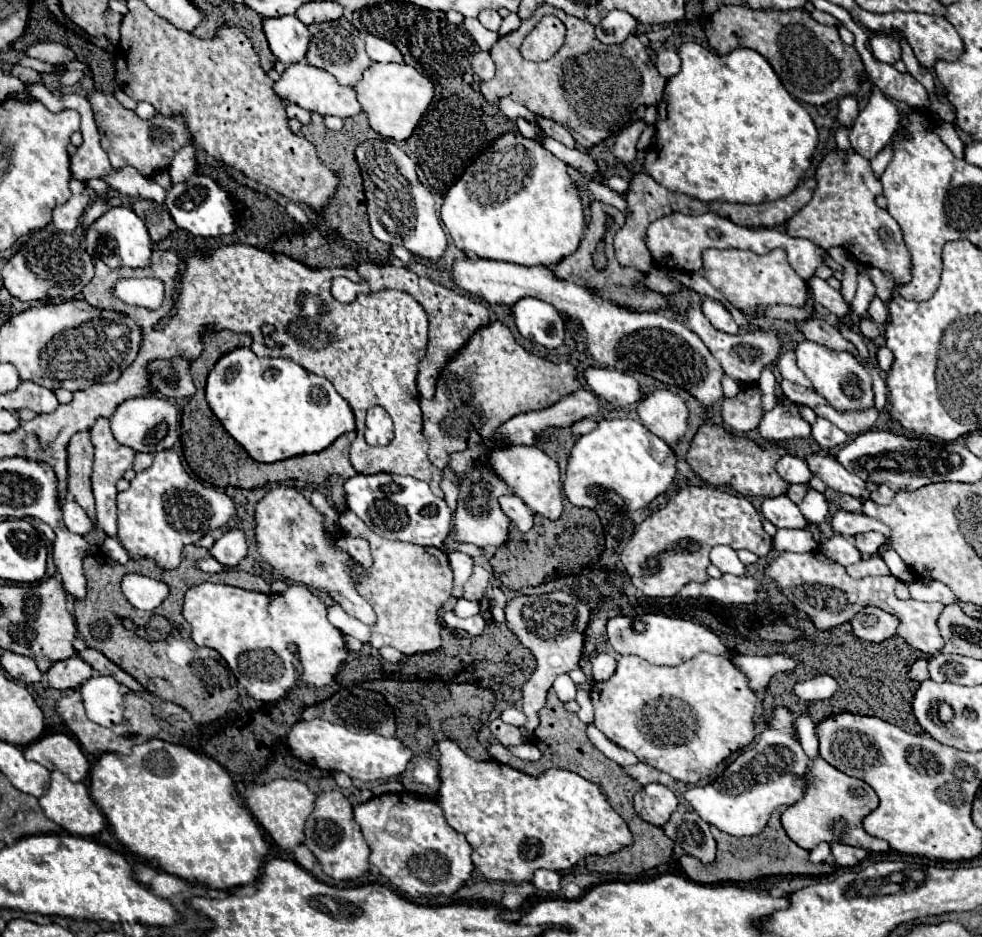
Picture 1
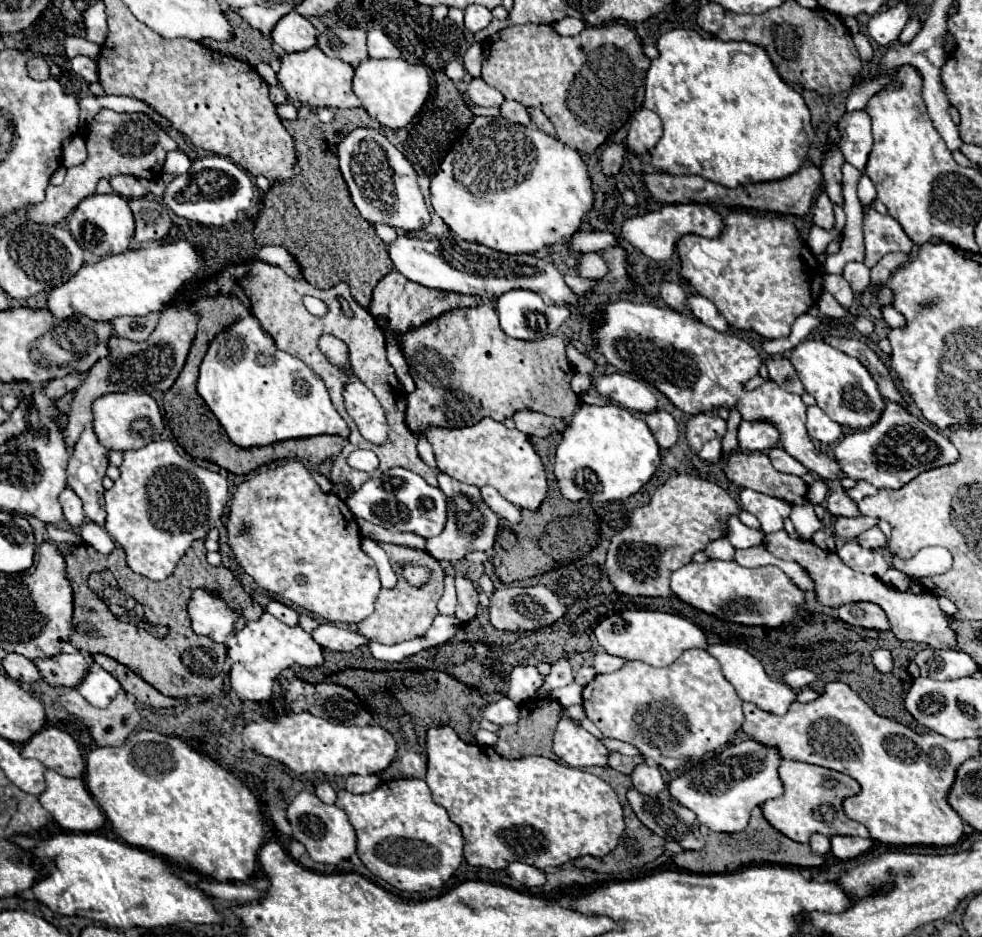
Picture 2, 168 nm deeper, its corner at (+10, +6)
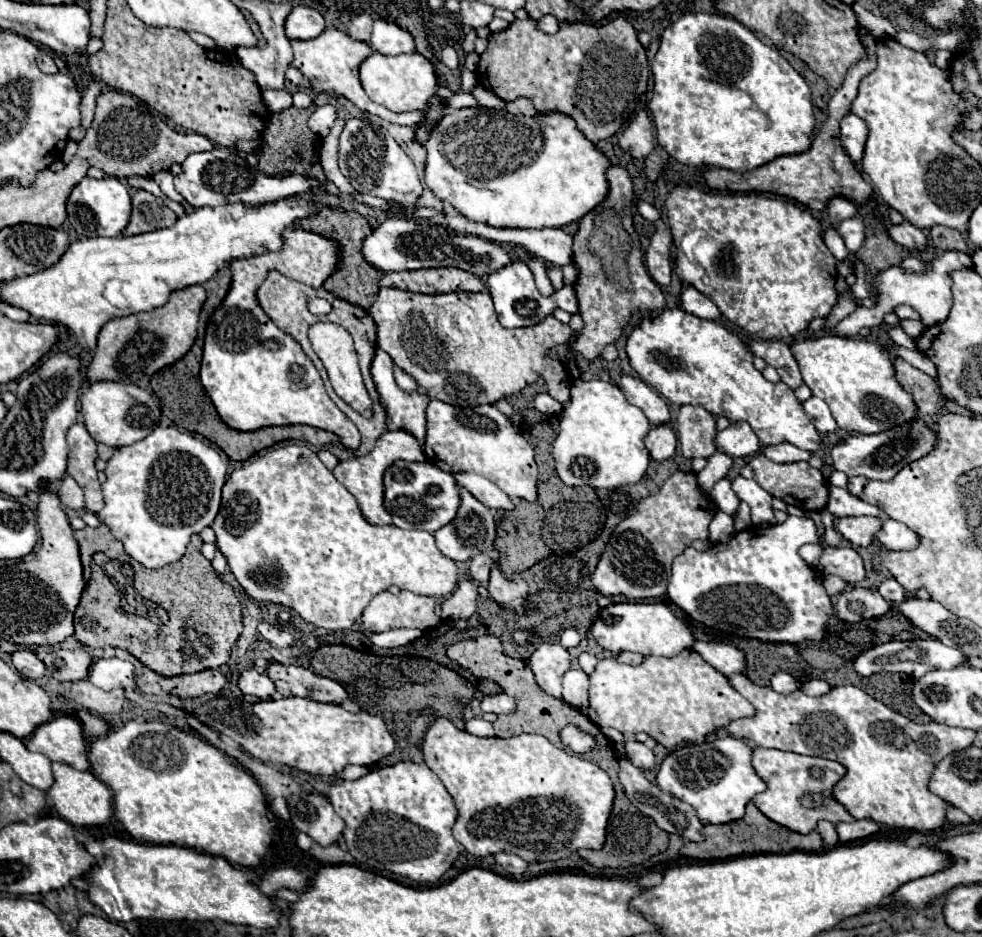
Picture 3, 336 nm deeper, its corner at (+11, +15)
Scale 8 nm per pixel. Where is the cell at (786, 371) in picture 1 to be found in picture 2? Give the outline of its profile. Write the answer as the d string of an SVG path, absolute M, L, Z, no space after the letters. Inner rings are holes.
M733 211L725 221L727 233L719 239L699 235L679 239L683 277L699 295L715 303L731 327L753 329L767 339L789 337L795 317L803 315L821 295L823 279L815 255L785 217Z

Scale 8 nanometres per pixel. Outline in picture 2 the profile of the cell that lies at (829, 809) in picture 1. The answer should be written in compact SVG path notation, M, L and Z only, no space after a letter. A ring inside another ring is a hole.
M783 761L779 767L779 777L785 785L785 795L779 799L765 801L761 805L765 819L783 835L797 843L809 843L809 837L813 833L821 833L827 837L833 835L857 835L867 839L869 831L865 825L859 825L857 821L849 819L843 811L843 799L857 795L861 791L859 783L833 769L825 769L811 763L801 761Z

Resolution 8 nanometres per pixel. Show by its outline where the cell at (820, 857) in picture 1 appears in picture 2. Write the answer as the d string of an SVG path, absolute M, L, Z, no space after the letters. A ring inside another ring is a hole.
M815 833L815 835L811 837L811 841L809 841L809 847L811 847L811 853L815 853L815 855L825 855L825 853L829 853L831 843L829 843L829 837Z

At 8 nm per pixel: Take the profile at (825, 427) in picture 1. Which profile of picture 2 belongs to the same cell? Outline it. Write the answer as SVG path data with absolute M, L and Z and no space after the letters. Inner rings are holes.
M807 407L807 431L811 439L821 443L835 443L843 435L841 425L831 421L819 407Z

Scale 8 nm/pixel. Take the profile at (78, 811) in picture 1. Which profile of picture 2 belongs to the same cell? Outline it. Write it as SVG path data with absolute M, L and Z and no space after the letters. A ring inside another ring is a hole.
M51 769L45 771L45 783L47 789L39 795L41 805L53 815L53 819L65 829L65 831L73 831L73 833L93 833L99 827L103 827L105 817L103 811L99 809L99 805L95 803L95 799L91 797L91 793L87 791L83 779L69 779L63 777Z

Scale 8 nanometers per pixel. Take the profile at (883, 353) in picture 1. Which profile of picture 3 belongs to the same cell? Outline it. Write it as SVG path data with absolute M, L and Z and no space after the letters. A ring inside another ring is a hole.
M894 326L894 328L890 328L888 330L888 334L890 334L890 338L898 344L898 346L904 346L904 348L910 348L910 350L914 350L916 348L916 340L914 338L910 338L900 326Z

